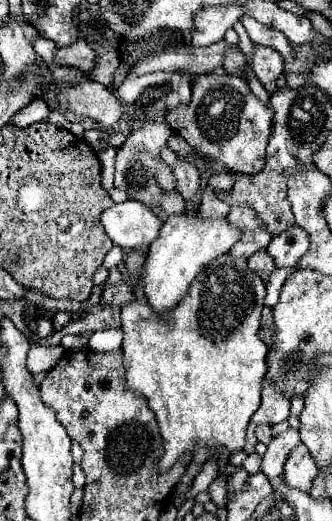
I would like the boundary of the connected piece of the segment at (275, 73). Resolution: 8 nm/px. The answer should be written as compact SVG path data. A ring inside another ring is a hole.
M254 46L254 56L252 56L252 68L266 88L266 92L276 90L276 80L284 72L284 64L280 62L280 54L268 50L266 46Z

